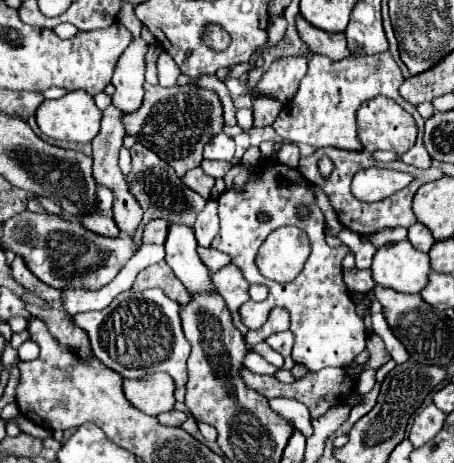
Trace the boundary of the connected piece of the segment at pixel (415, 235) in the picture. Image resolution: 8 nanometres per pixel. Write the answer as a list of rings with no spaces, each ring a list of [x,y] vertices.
[[[415,222],[413,226],[409,226],[409,242],[421,252],[429,252],[431,246],[435,244],[431,230],[427,226],[423,226],[421,222]]]

